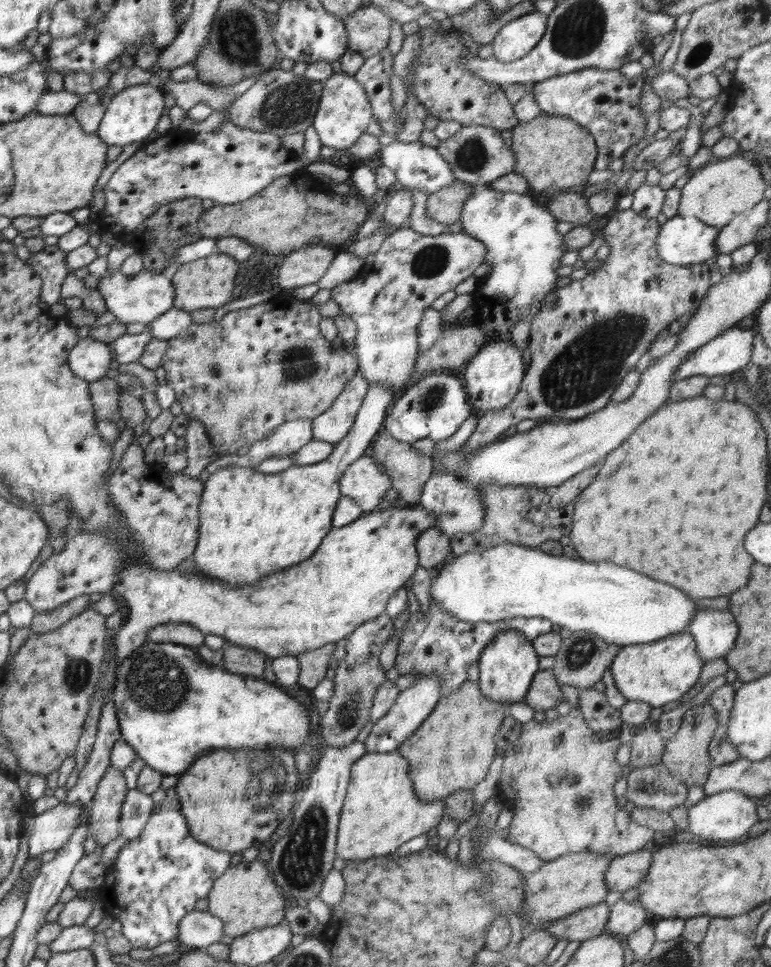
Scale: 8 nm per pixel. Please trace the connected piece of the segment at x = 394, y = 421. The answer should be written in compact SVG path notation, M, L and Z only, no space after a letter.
M434 372L401 392L404 395L394 399L384 420L385 430L400 442L412 444L421 438L446 440L474 413L464 384L455 375Z

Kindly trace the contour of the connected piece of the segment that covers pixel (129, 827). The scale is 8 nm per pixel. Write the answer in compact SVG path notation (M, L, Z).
M137 788L130 789L121 806L118 823L119 835L128 841L138 838L145 829L150 815L156 809L157 805L152 801L149 794L144 794Z

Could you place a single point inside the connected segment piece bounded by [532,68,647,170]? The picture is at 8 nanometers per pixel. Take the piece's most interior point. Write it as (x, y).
(606, 102)

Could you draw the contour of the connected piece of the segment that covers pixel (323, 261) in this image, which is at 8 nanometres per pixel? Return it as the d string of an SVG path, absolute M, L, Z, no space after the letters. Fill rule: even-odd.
M310 245L286 255L278 272L280 288L294 289L317 283L328 270L338 251L331 246Z

